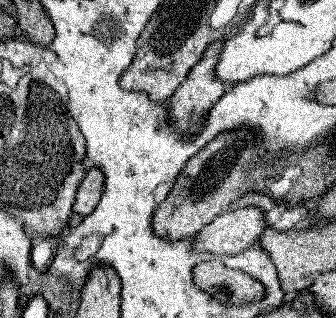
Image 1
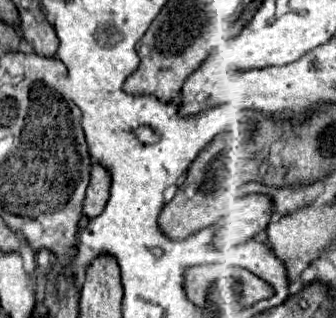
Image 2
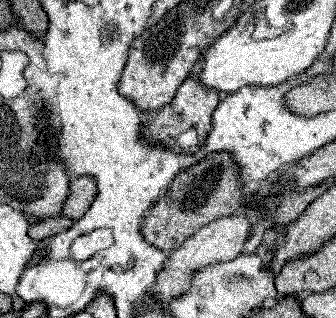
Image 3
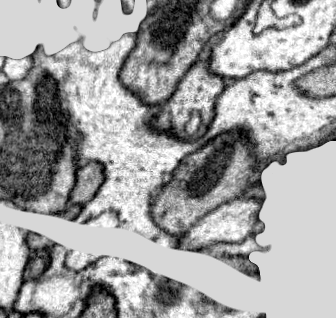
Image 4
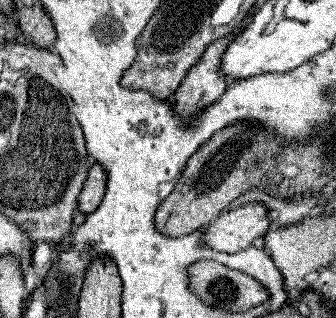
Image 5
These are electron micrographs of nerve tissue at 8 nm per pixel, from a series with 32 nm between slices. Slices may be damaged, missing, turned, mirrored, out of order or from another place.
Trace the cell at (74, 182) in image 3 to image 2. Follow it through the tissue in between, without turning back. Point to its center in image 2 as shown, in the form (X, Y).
(97, 194)

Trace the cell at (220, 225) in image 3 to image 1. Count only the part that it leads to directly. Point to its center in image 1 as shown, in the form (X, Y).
(234, 232)

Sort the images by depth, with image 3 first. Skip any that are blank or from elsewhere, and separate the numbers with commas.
3, 4, 1, 5, 2

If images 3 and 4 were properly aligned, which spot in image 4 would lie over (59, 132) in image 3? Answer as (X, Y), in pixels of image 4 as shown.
(62, 122)

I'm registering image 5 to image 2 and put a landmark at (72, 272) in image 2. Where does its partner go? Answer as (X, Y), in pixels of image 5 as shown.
(71, 267)

